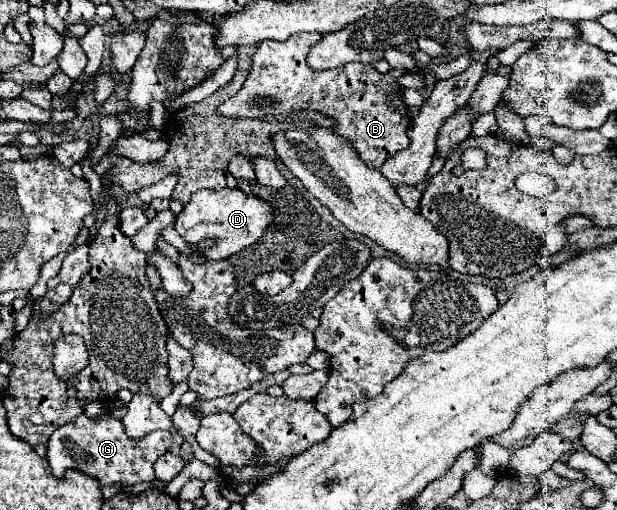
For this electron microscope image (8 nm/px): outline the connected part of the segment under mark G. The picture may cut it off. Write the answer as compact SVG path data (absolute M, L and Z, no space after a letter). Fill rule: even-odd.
M86 414L78 416L74 424L66 424L58 428L50 436L48 444L48 462L52 468L52 474L56 478L64 478L66 470L78 470L82 474L88 474L100 482L100 486L110 486L110 484L138 484L138 482L148 482L154 490L164 490L166 482L160 482L154 476L154 462L168 452L172 444L170 432L158 430L134 444L122 428L122 422L112 418L112 416L100 416L98 422L90 420Z

